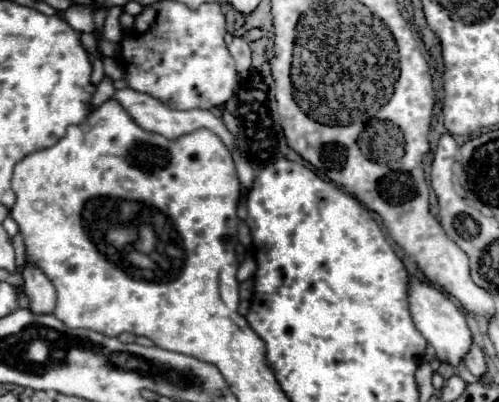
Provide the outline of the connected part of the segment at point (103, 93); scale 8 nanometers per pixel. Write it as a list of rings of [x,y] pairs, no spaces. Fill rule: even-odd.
[[[105,75],[105,77],[103,77],[103,81],[97,85],[97,93],[95,93],[95,97],[91,99],[91,105],[93,105],[93,107],[99,107],[99,105],[101,105],[103,101],[107,101],[113,93],[115,93],[113,81],[111,81],[111,77],[109,77],[109,75]]]

